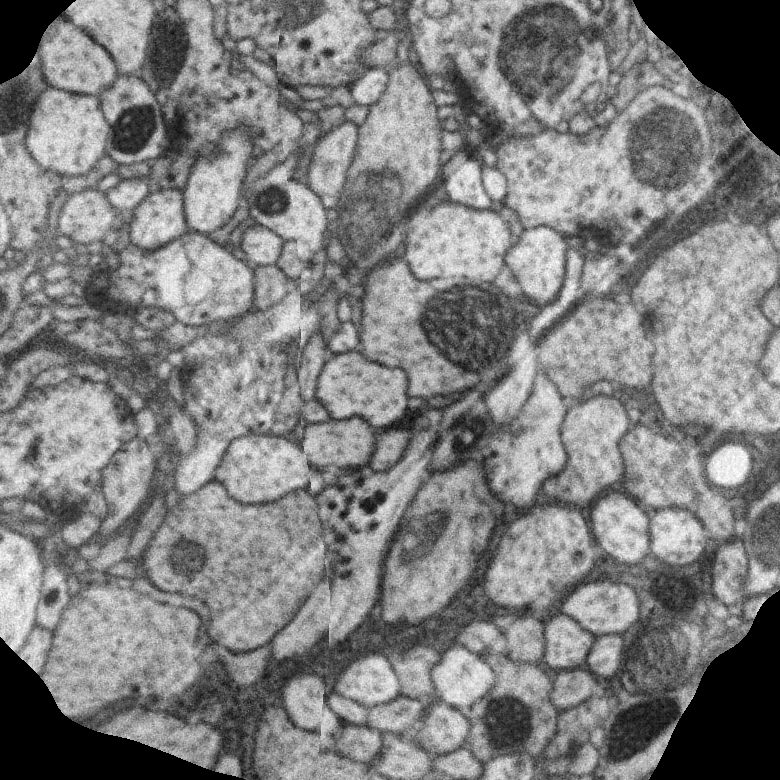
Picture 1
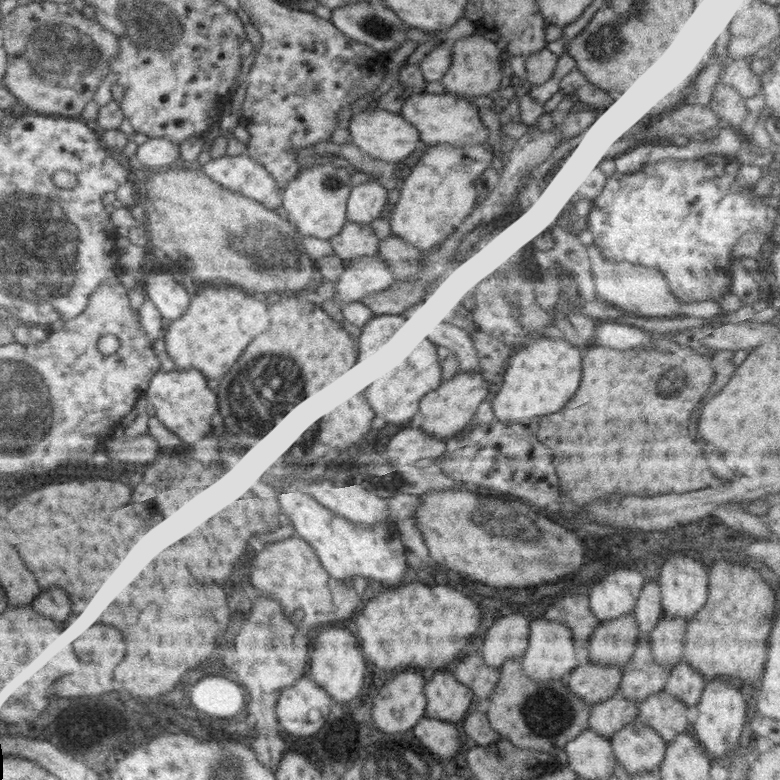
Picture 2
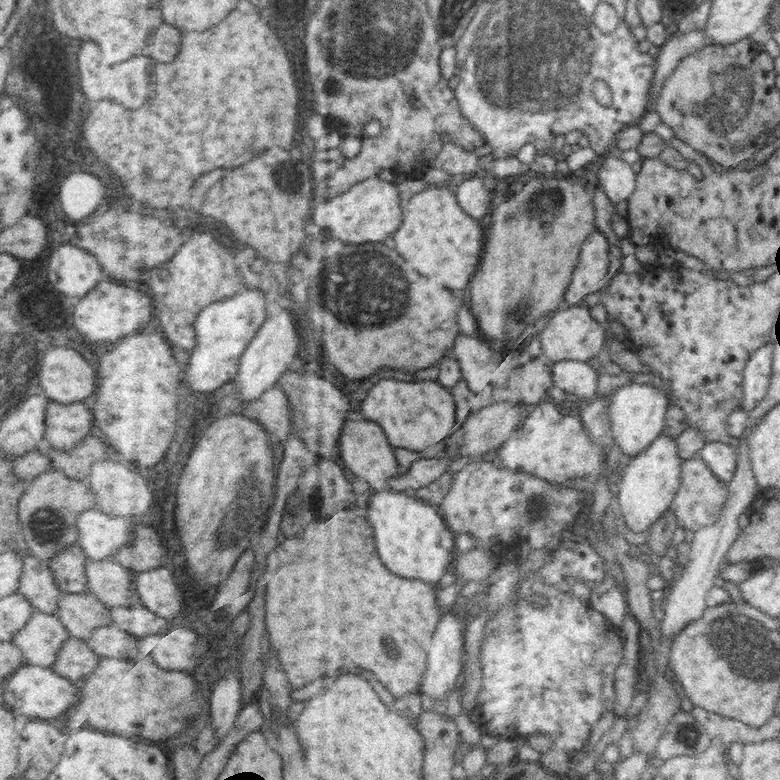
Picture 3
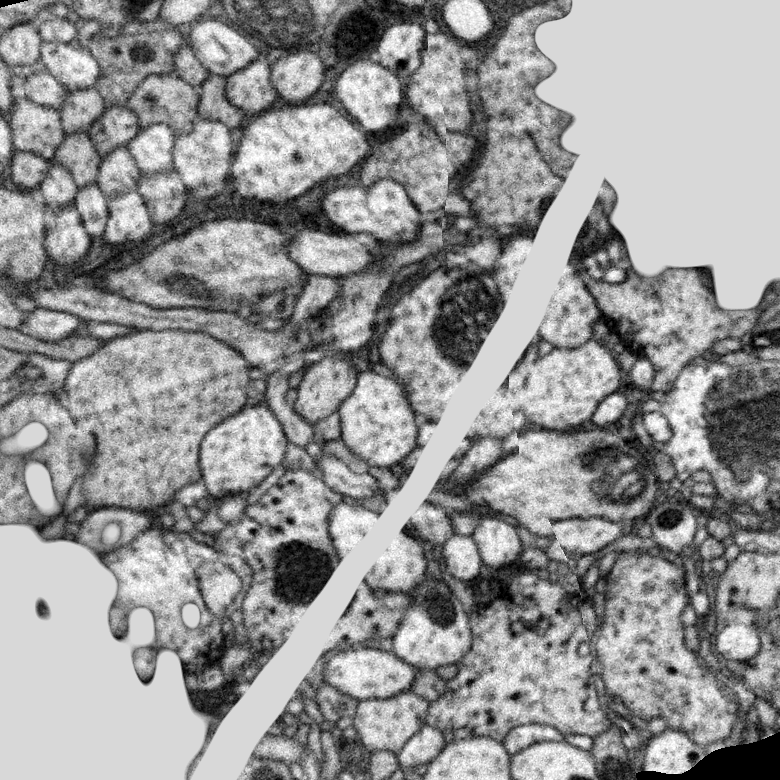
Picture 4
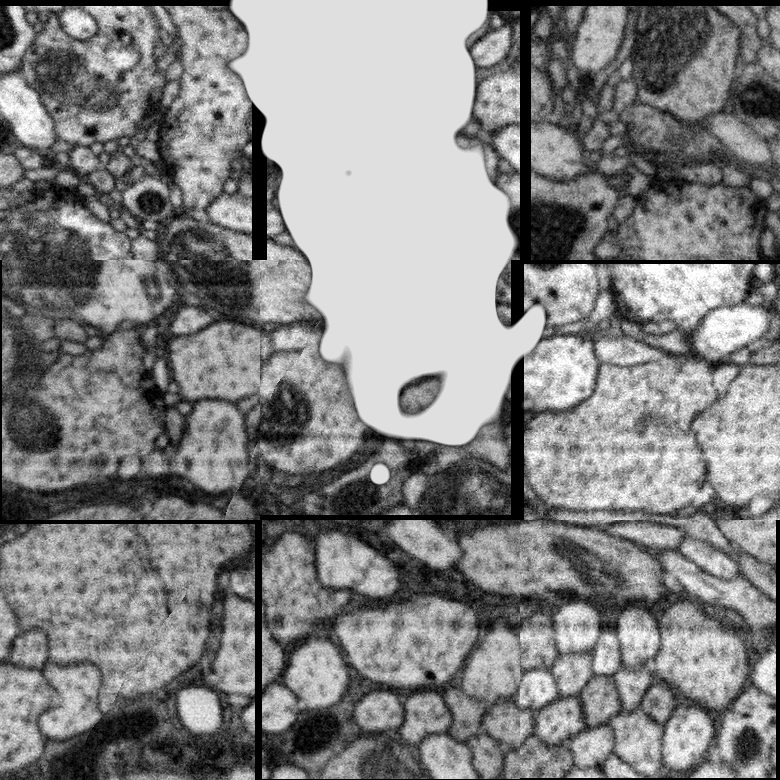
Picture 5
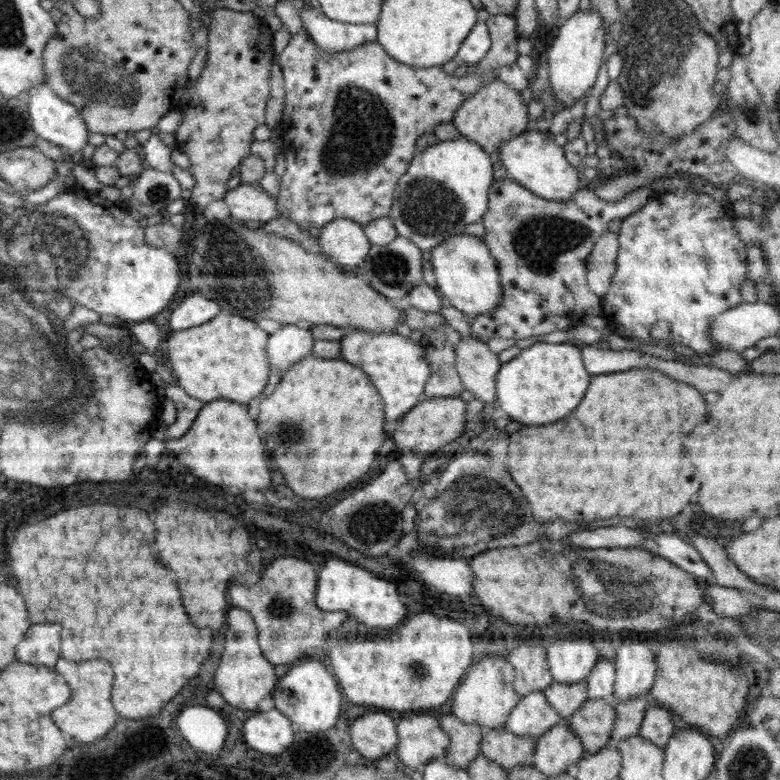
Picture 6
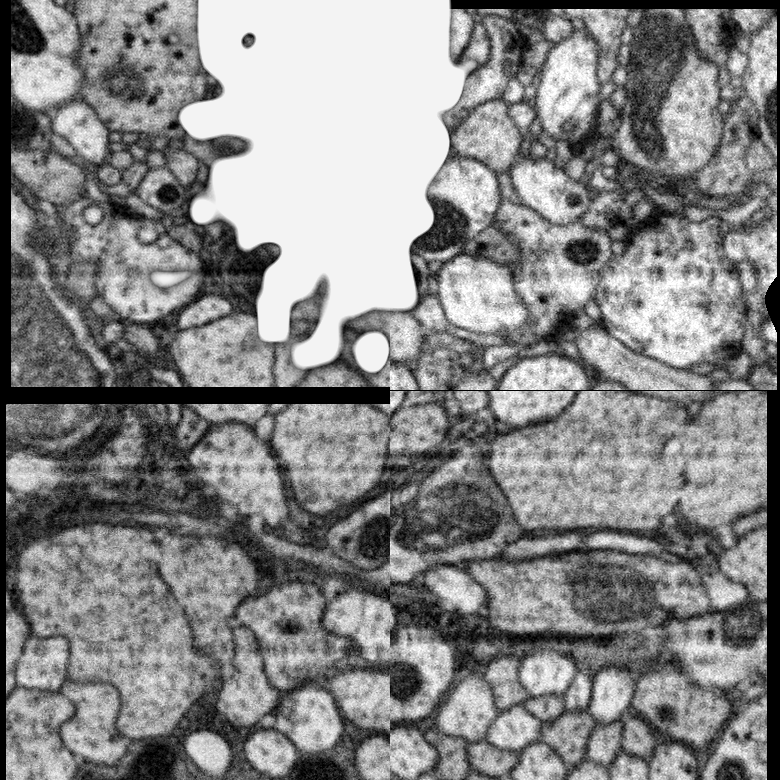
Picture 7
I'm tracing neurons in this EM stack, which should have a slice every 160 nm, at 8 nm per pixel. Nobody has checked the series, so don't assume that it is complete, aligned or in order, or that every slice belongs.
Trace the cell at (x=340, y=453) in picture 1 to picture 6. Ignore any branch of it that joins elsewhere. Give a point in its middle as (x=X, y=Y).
(x=433, y=423)

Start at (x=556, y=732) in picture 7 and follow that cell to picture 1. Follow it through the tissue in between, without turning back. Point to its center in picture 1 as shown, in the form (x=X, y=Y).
(x=404, y=762)

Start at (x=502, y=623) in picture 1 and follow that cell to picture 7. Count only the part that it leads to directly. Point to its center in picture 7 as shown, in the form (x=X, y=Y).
(x=453, y=766)

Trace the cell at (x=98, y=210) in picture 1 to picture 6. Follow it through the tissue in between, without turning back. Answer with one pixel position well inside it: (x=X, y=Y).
(x=495, y=114)

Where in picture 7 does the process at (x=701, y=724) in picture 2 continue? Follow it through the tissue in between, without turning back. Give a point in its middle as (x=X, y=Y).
(x=673, y=772)

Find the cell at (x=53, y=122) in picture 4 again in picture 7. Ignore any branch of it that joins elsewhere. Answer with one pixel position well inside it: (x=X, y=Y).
(x=629, y=775)

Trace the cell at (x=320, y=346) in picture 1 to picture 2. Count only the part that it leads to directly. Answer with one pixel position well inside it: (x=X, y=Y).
(x=455, y=339)

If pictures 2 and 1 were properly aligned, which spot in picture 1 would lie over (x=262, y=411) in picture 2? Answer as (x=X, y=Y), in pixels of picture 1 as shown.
(x=487, y=338)

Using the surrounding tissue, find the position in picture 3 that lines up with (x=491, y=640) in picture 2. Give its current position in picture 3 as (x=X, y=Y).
(x=132, y=475)

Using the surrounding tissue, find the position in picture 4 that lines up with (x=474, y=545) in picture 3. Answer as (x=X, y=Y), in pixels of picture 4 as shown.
(x=254, y=517)

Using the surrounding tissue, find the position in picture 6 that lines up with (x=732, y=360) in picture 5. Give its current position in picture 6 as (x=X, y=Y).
(x=722, y=364)

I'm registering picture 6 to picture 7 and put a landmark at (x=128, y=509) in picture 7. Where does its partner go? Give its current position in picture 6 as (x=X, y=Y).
(x=123, y=496)

